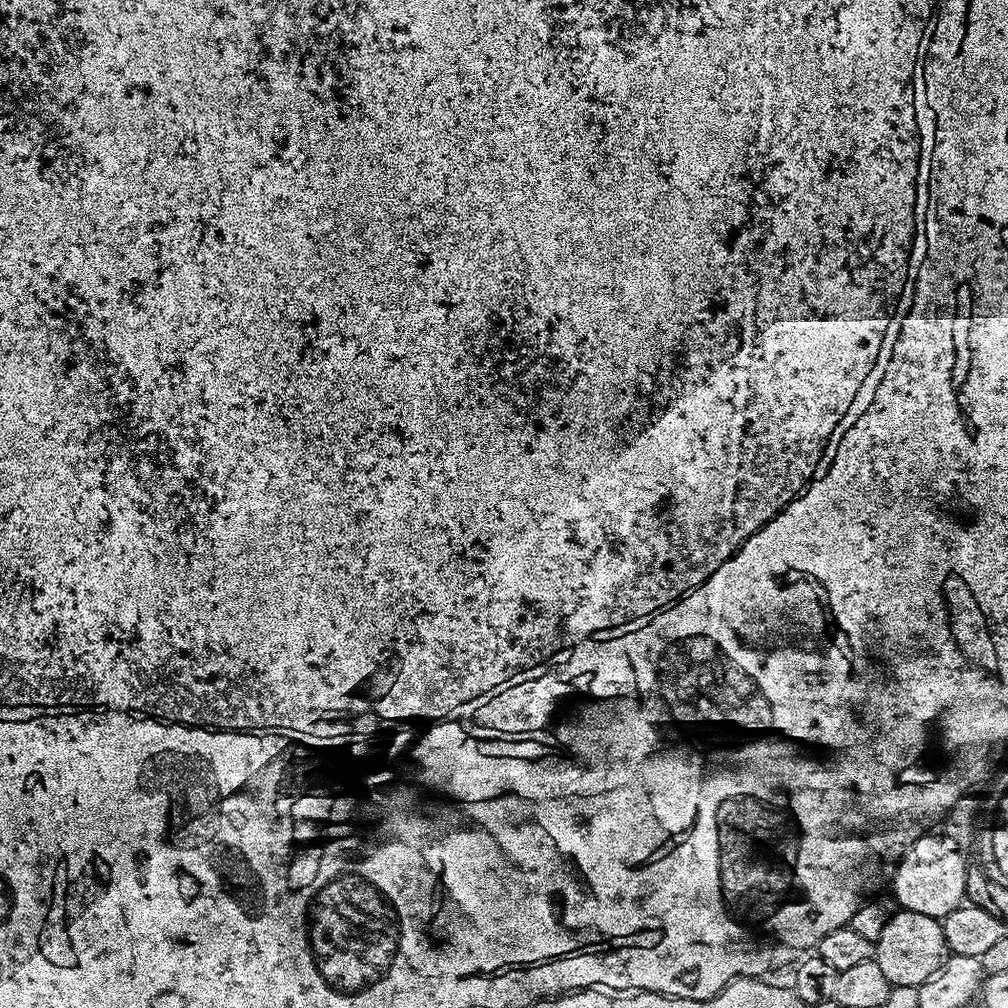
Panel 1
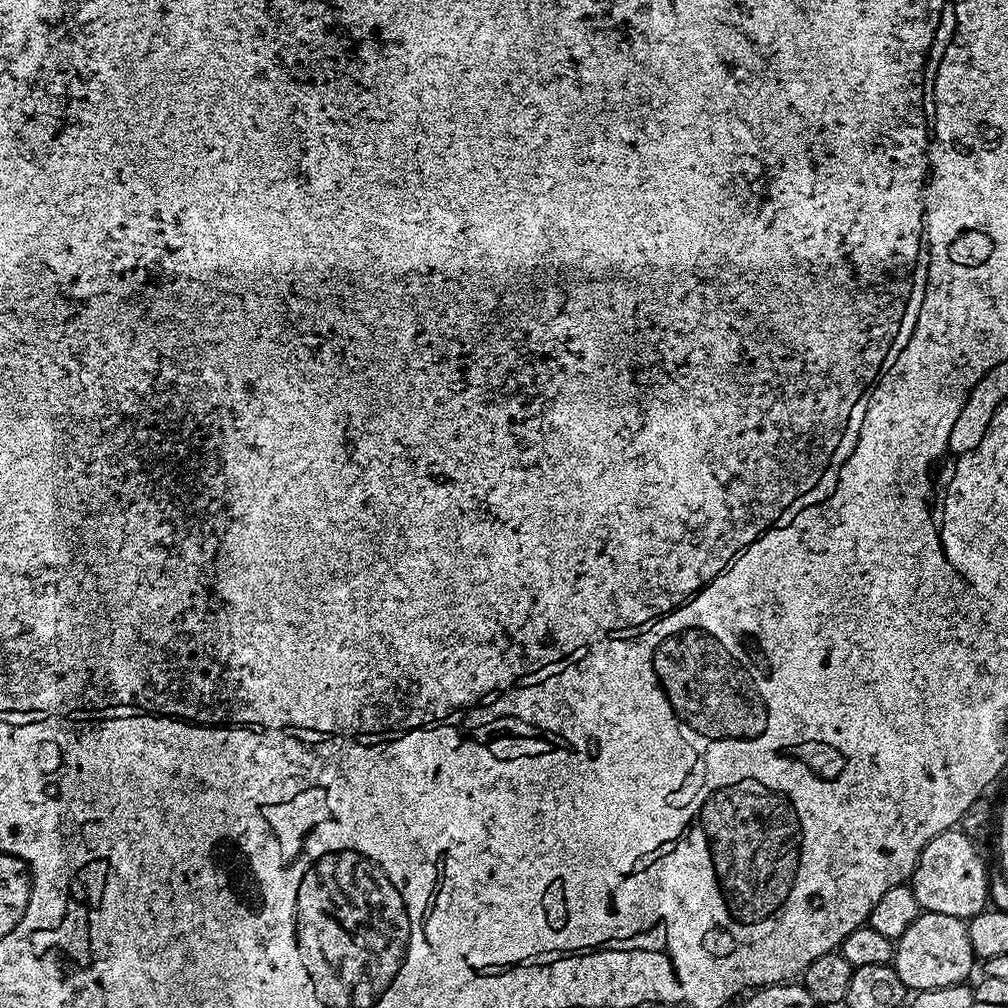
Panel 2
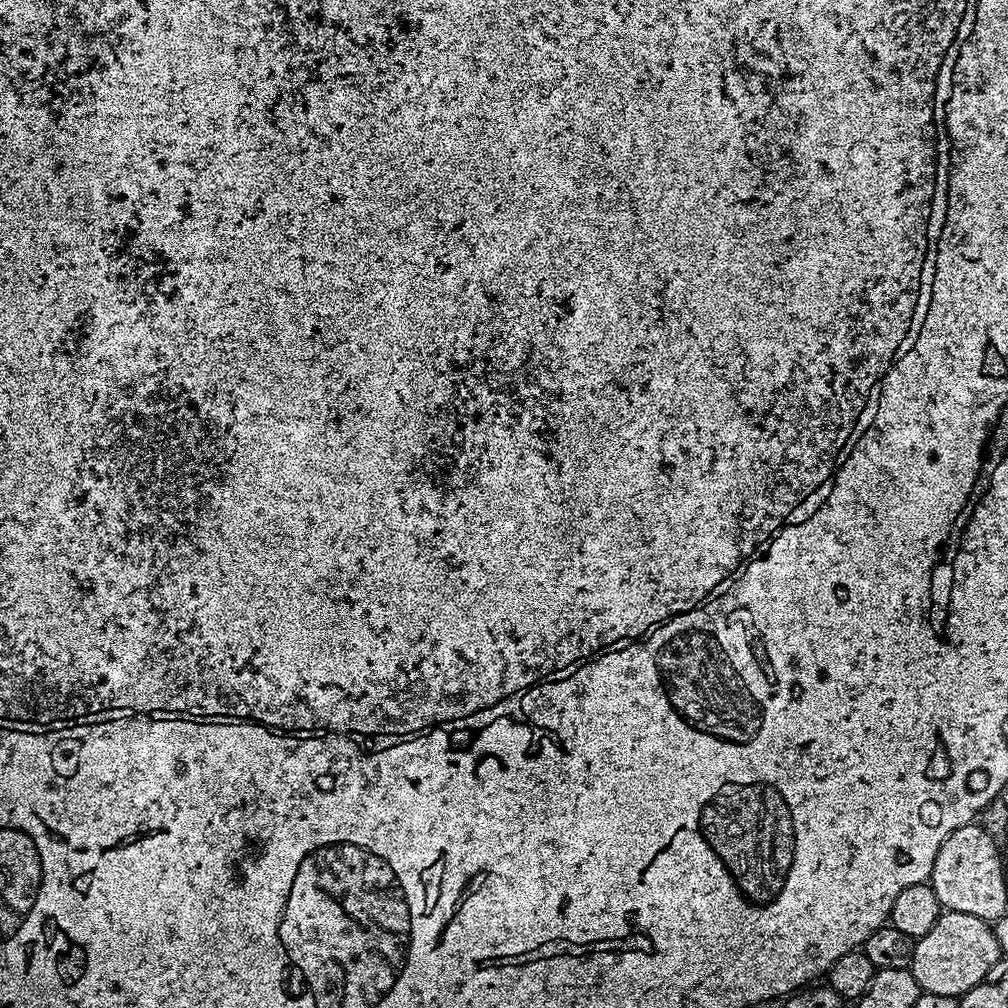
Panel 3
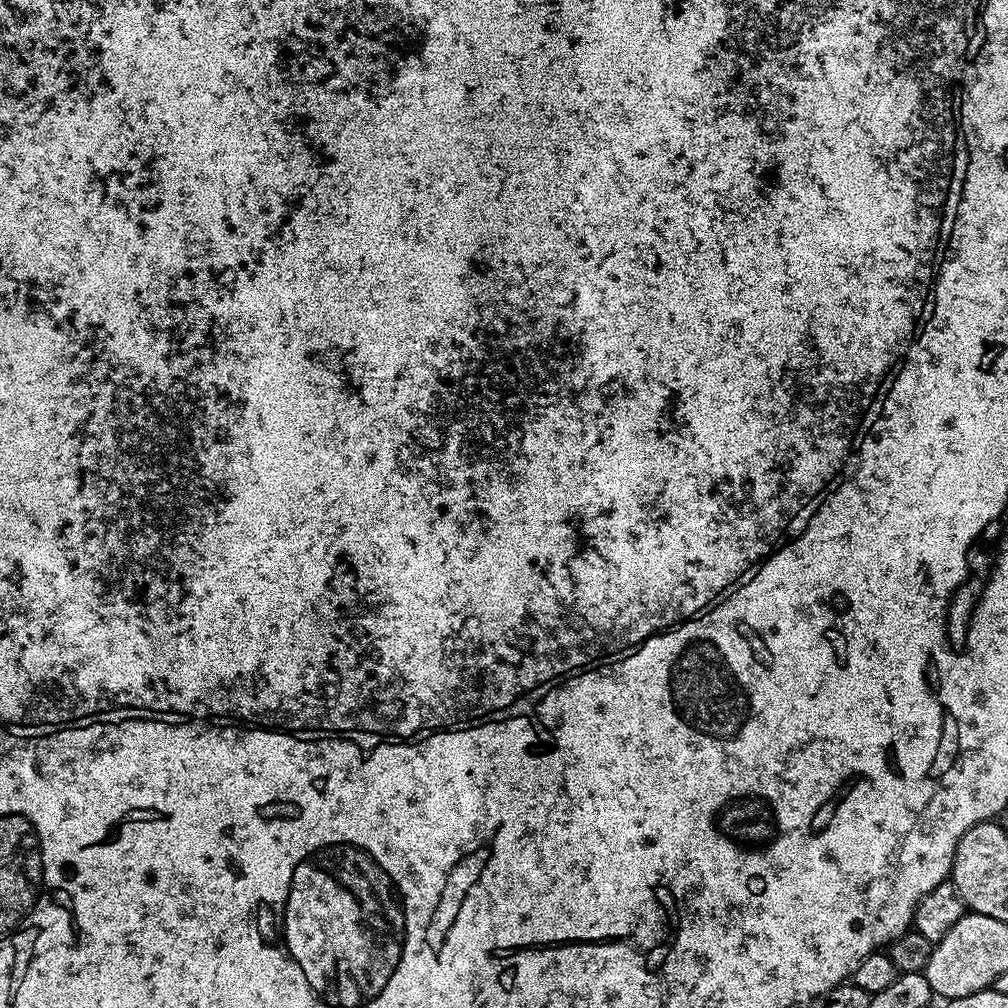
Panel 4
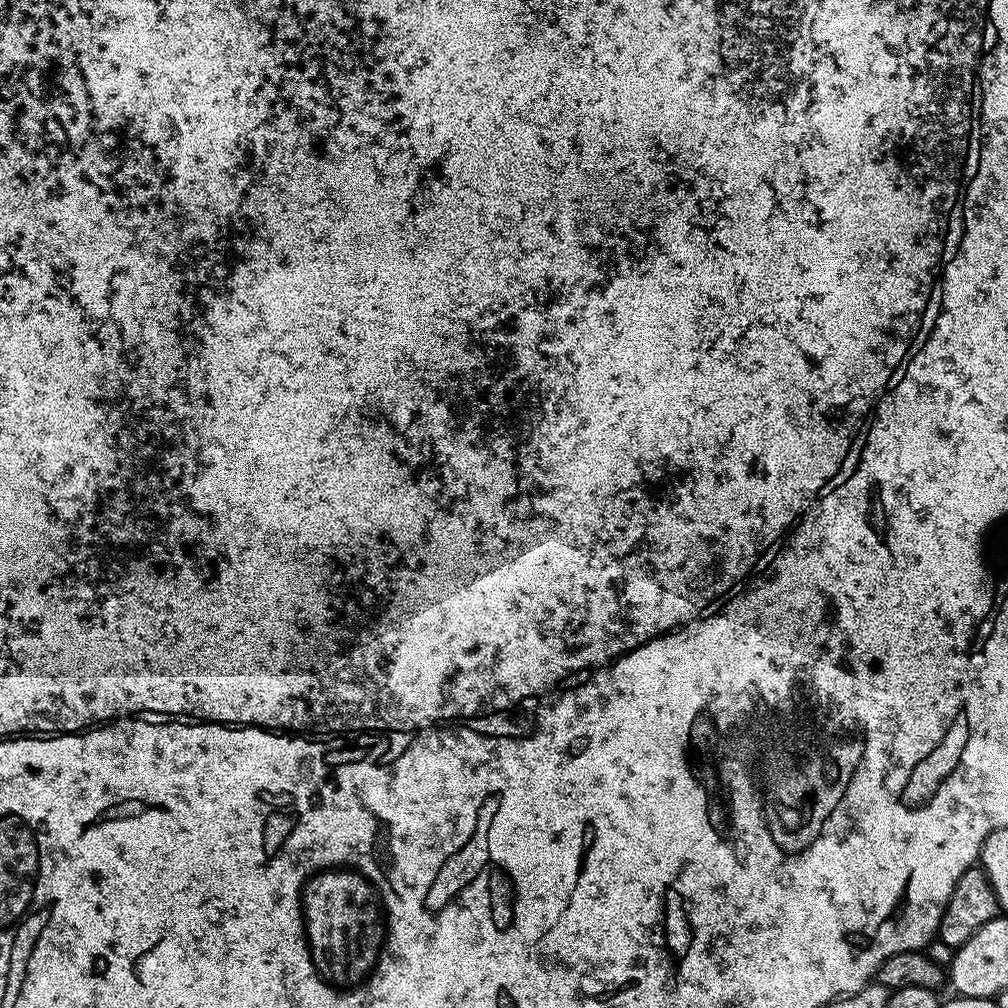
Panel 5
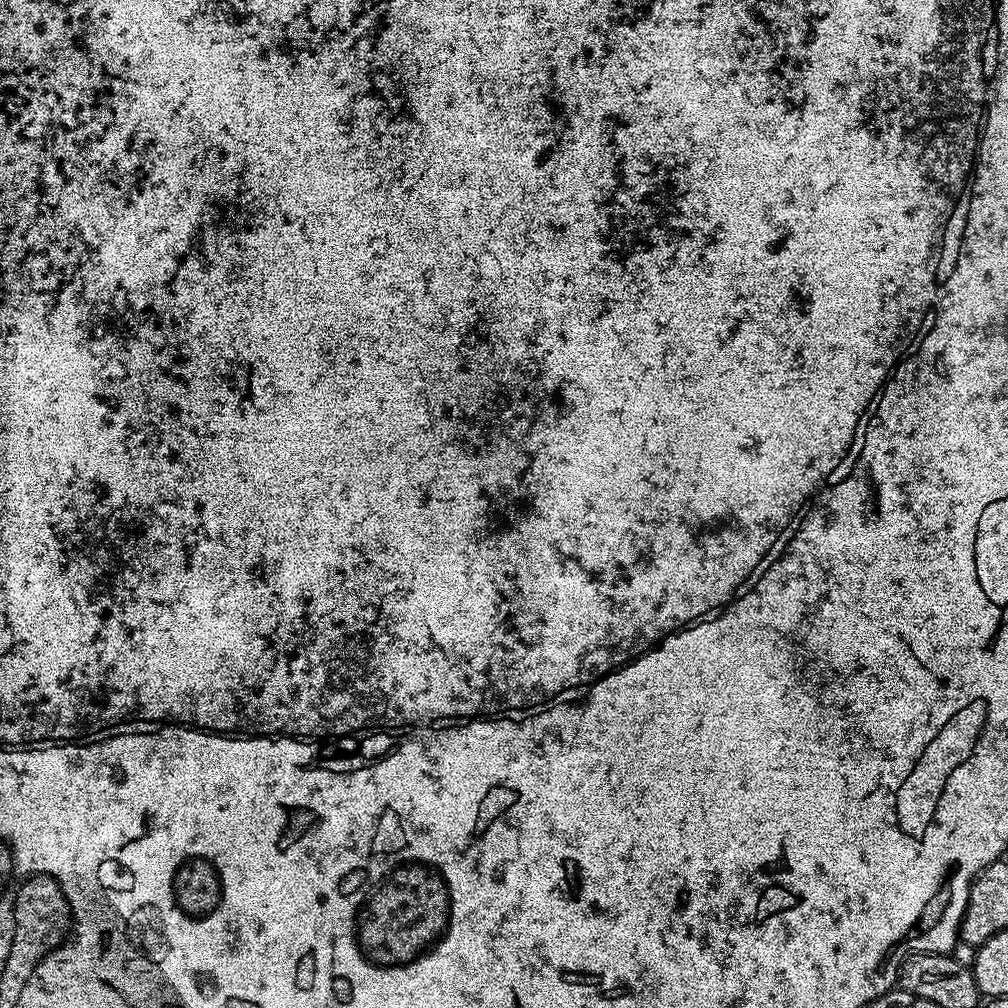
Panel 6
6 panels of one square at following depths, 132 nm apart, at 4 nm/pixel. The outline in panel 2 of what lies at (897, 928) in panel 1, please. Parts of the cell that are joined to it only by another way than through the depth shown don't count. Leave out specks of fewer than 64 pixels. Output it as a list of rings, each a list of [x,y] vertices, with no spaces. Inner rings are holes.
[[[921,911],[920,917],[910,922],[906,932],[894,944],[896,973],[913,993],[965,983],[972,972],[972,963],[974,957],[967,923],[950,914]]]

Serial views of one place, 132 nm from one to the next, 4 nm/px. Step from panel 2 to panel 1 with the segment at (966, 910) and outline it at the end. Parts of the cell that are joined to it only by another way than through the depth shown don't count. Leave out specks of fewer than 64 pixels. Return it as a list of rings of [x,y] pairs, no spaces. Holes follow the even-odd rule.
[[[925,834],[917,838],[906,849],[903,858],[898,861],[891,873],[891,895],[895,903],[903,911],[937,918],[946,917],[961,907],[966,900],[969,865],[964,864],[964,856],[960,852],[963,852],[961,845],[943,834]]]

